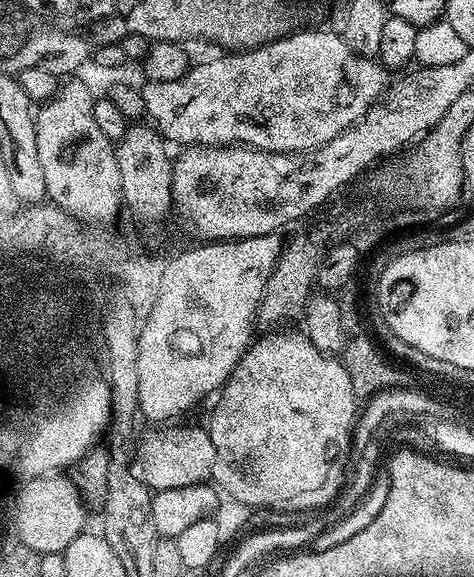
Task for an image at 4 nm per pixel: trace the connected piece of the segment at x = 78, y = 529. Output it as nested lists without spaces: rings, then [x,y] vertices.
[[[66,474],[46,478],[42,482],[29,485],[24,491],[24,502],[18,509],[18,529],[28,547],[36,552],[65,552],[72,541],[87,531],[88,509],[78,493],[78,485]]]

